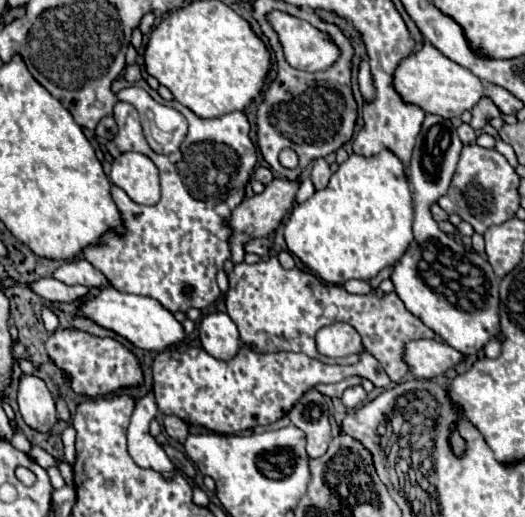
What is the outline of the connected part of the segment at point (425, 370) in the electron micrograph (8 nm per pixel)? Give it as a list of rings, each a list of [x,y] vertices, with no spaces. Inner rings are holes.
[[[412,340],[406,342],[404,362],[410,368],[410,374],[418,380],[430,380],[444,374],[448,368],[464,360],[464,354],[452,346],[436,340]]]

